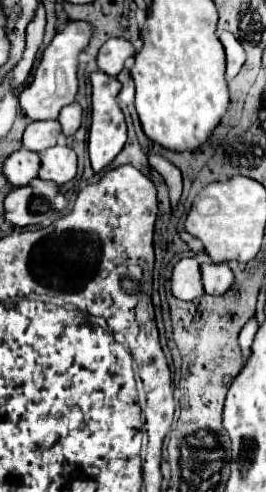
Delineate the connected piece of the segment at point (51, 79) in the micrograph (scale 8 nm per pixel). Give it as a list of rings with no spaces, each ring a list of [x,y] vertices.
[[[73,20],[61,32],[57,32],[53,42],[43,52],[33,82],[19,94],[19,104],[25,116],[29,116],[31,120],[55,120],[61,108],[75,100],[75,94],[79,90],[79,80],[77,80],[79,54],[89,46],[91,36],[93,36],[93,26],[85,20]]]

